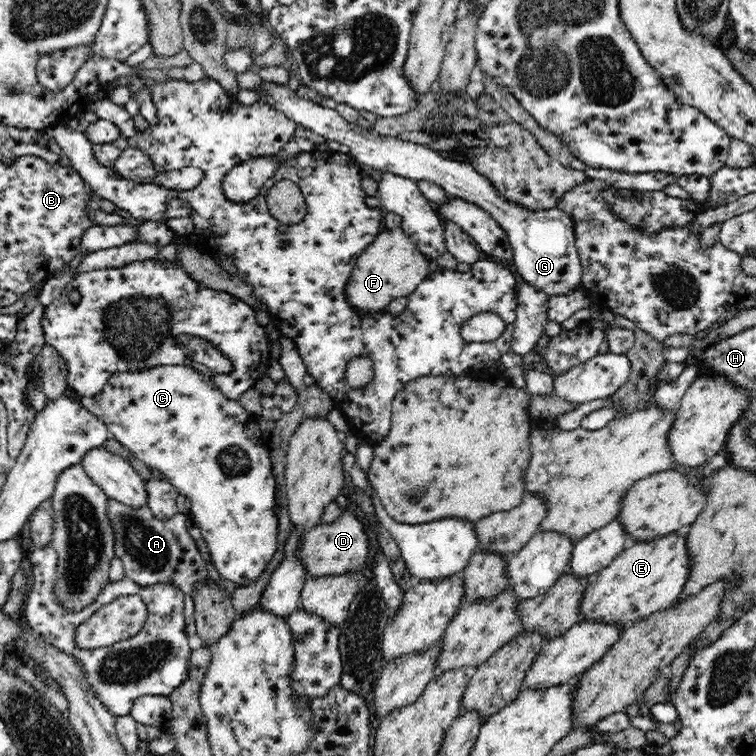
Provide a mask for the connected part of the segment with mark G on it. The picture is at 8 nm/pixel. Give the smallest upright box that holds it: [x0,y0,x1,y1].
[259,81,582,296]

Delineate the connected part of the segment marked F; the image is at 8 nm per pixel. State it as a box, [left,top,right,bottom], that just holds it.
[347,227,431,312]

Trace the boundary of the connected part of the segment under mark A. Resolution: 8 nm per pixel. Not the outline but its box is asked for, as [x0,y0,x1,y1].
[108,498,209,645]

